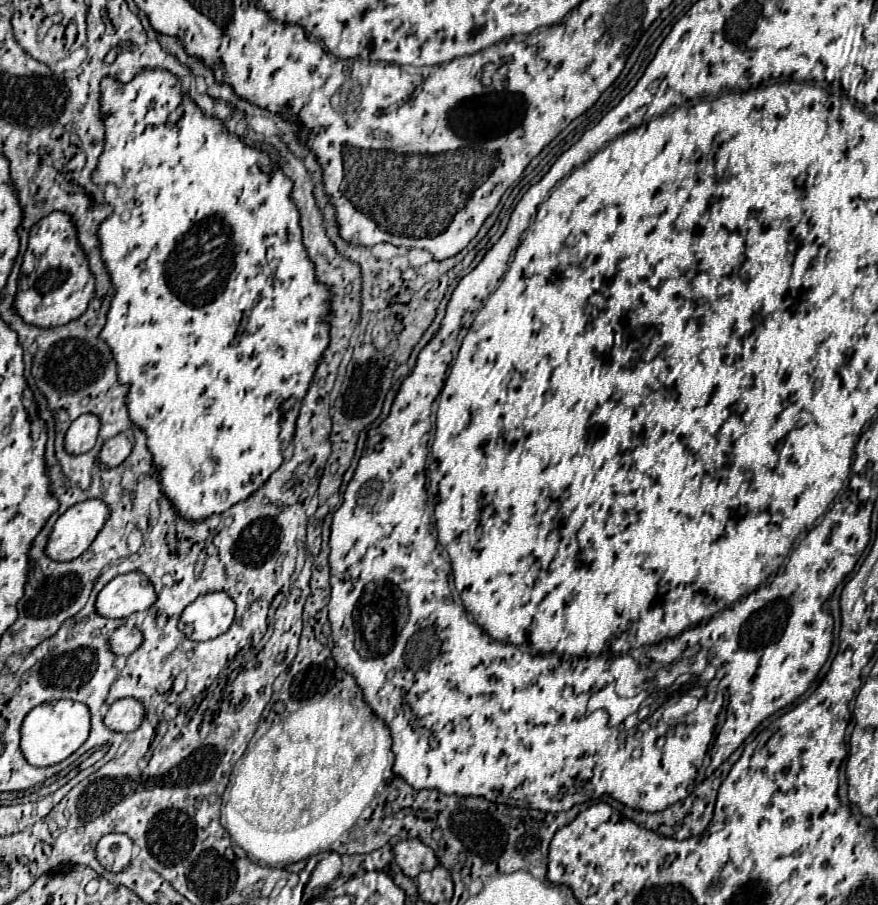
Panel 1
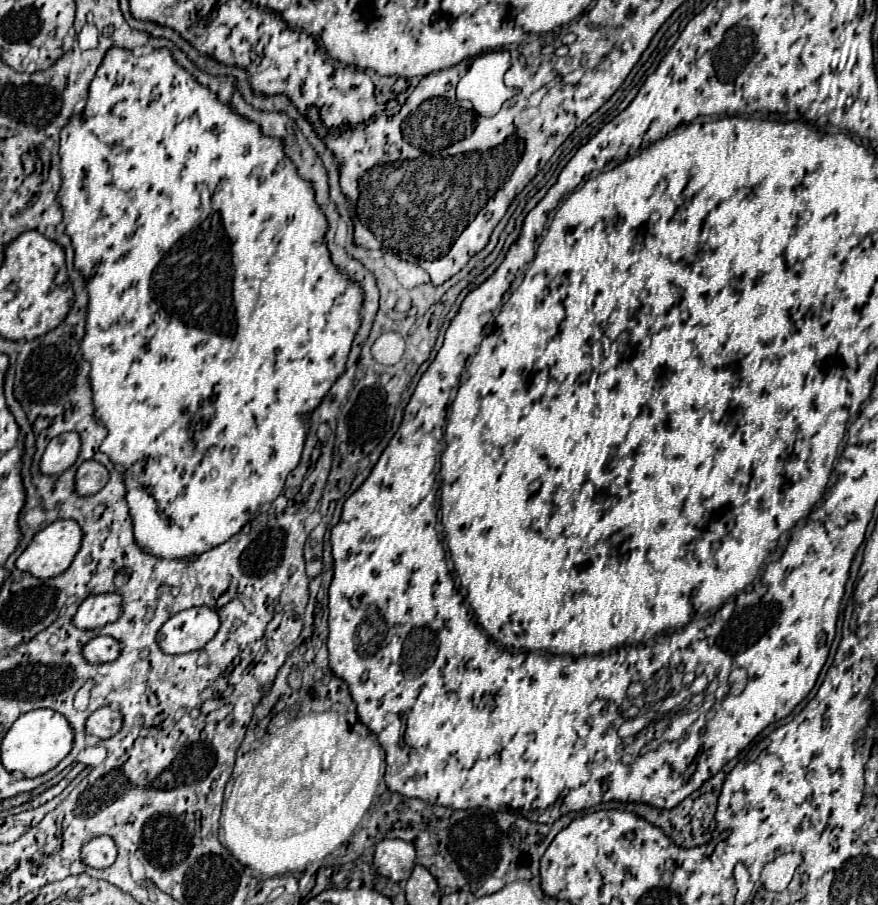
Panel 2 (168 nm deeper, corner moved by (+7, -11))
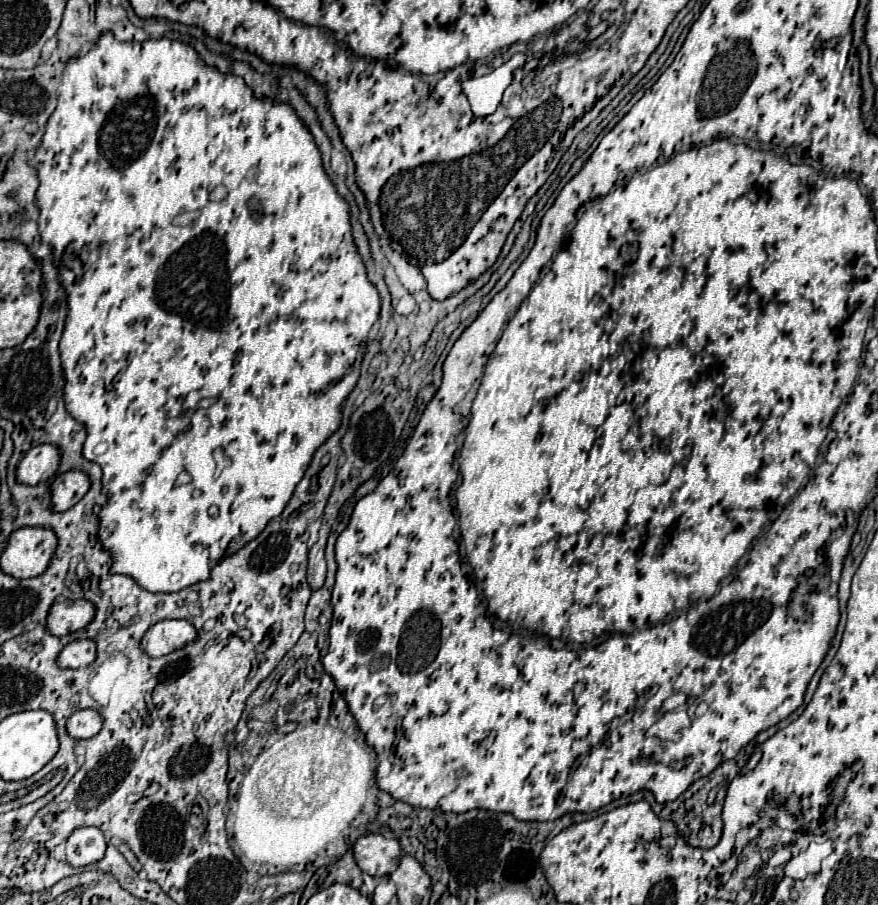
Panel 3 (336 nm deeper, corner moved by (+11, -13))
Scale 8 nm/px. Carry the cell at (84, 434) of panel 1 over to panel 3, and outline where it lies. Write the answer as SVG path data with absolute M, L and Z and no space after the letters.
M40 444L30 448L22 458L16 470L16 478L22 484L34 486L38 482L46 482L58 474L60 468L60 448L54 444Z

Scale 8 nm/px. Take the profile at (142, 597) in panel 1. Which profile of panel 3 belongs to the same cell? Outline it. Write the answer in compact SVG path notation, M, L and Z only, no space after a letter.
M60 600L54 602L48 614L48 630L54 636L66 636L86 628L92 622L96 608L88 600Z

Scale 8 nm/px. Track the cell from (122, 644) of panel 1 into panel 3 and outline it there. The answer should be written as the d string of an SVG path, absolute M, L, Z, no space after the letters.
M74 640L58 656L62 668L84 668L96 660L96 642L94 640Z

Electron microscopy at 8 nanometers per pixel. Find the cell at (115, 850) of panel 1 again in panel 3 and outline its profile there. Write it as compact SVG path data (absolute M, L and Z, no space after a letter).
M78 828L66 840L66 858L72 866L88 866L104 858L106 838L98 828Z

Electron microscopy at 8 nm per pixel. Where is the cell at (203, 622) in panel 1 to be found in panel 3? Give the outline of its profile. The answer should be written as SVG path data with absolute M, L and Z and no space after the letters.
M162 620L148 628L142 638L142 646L148 656L158 658L174 652L176 648L188 646L196 636L198 632L190 620Z

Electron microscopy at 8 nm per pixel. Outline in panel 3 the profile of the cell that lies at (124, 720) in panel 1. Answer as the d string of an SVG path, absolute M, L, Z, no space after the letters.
M78 710L70 716L66 728L68 728L68 734L76 740L86 740L86 738L92 738L100 732L104 720L102 716L96 712L96 710Z

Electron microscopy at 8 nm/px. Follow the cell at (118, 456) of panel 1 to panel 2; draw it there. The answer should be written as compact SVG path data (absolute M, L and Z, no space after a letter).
M94 460L80 464L74 476L74 486L80 496L90 496L100 492L104 488L104 482L108 482L108 470L104 470L104 466Z

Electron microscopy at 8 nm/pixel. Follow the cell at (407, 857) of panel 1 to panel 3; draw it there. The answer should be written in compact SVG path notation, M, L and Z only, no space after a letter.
M368 834L354 844L354 856L362 872L382 878L390 876L398 868L402 848L398 840L388 840L380 834Z

